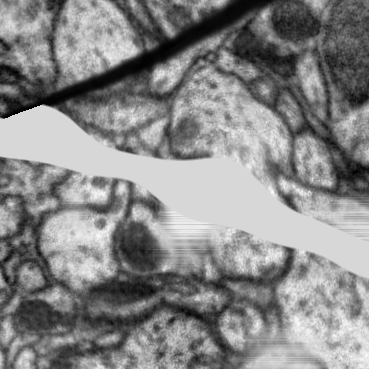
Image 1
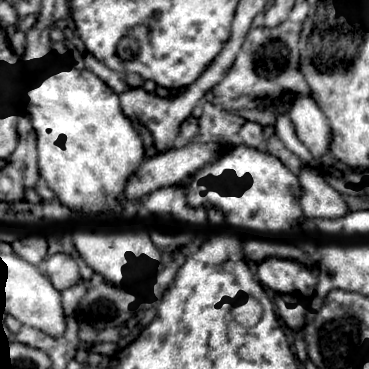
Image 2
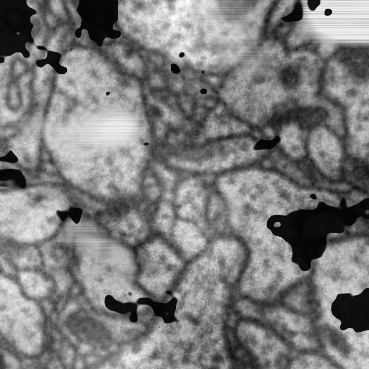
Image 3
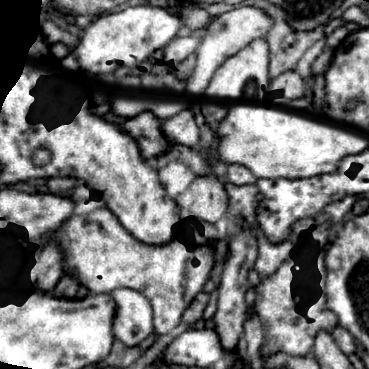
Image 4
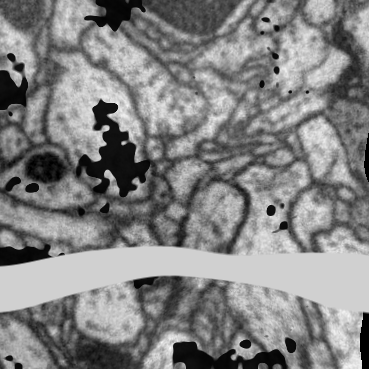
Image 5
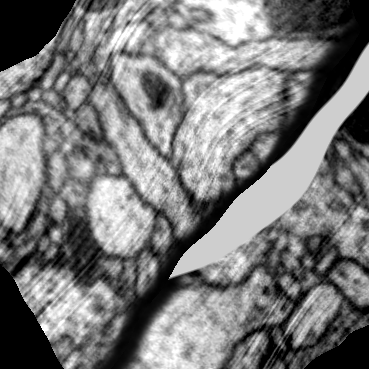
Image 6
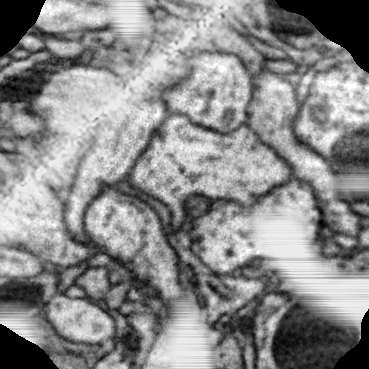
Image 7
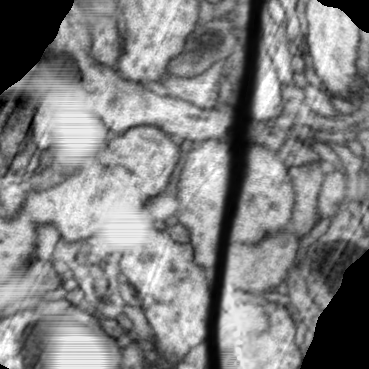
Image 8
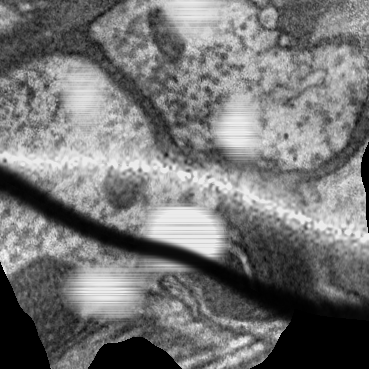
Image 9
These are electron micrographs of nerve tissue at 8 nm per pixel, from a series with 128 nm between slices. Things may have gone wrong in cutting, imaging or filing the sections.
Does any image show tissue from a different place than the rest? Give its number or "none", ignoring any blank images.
9

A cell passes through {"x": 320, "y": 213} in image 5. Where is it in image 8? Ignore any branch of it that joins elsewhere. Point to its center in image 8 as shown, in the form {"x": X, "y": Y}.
{"x": 106, "y": 45}

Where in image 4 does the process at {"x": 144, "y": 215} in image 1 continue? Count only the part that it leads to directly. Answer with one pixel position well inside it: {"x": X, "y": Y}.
{"x": 145, "y": 129}

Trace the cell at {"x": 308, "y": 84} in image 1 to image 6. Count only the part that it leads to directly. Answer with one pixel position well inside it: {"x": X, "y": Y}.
{"x": 314, "y": 312}

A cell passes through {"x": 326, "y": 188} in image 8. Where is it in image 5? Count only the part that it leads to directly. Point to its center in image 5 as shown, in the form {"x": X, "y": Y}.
{"x": 9, "y": 239}

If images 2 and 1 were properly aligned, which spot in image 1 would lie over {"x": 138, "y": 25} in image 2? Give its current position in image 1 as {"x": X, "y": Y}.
{"x": 194, "y": 1}

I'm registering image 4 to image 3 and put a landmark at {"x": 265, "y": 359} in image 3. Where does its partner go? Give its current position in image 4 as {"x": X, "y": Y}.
{"x": 34, "y": 211}

